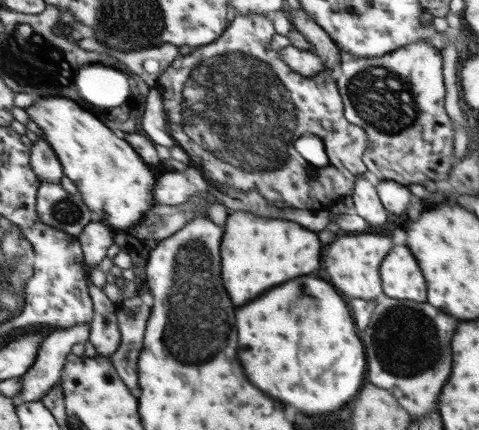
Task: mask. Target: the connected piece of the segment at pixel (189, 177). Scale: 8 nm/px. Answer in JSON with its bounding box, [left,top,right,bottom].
[154,166,206,206]

